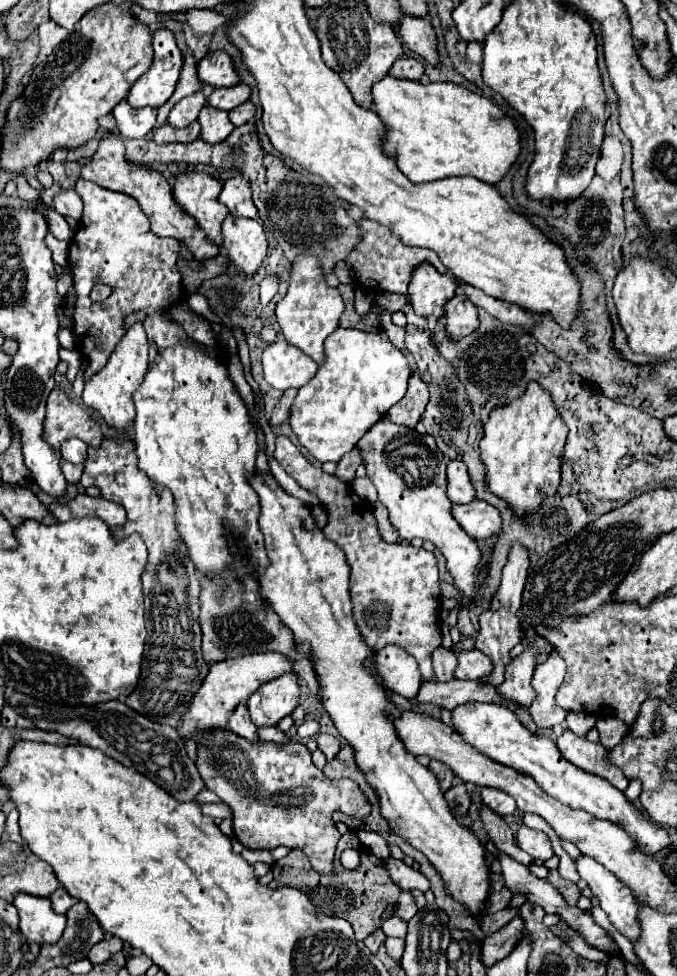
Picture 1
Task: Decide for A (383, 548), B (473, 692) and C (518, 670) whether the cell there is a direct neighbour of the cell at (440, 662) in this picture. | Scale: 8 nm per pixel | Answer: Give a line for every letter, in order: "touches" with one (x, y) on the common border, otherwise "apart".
A: touches (432, 661)
B: touches (445, 681)
C: apart

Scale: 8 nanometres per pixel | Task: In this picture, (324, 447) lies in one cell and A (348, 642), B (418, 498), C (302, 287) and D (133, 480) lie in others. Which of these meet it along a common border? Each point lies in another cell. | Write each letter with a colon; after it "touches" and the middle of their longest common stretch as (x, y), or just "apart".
A: apart
B: touches (368, 430)
C: touches (324, 346)
D: apart

